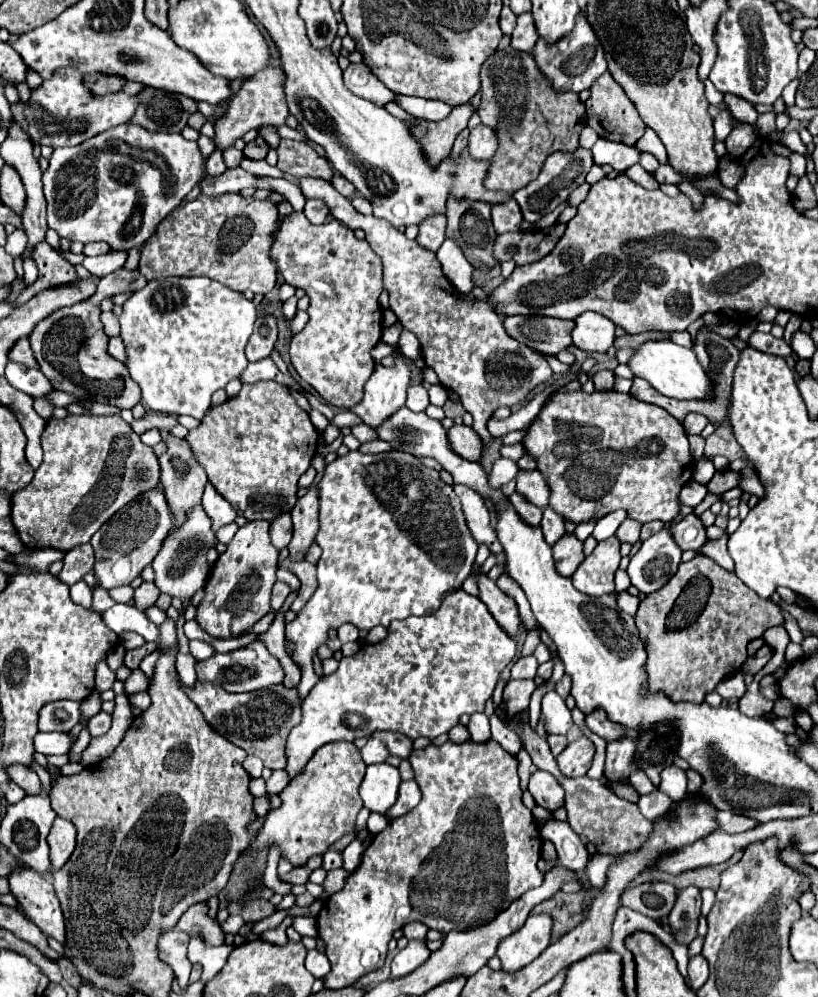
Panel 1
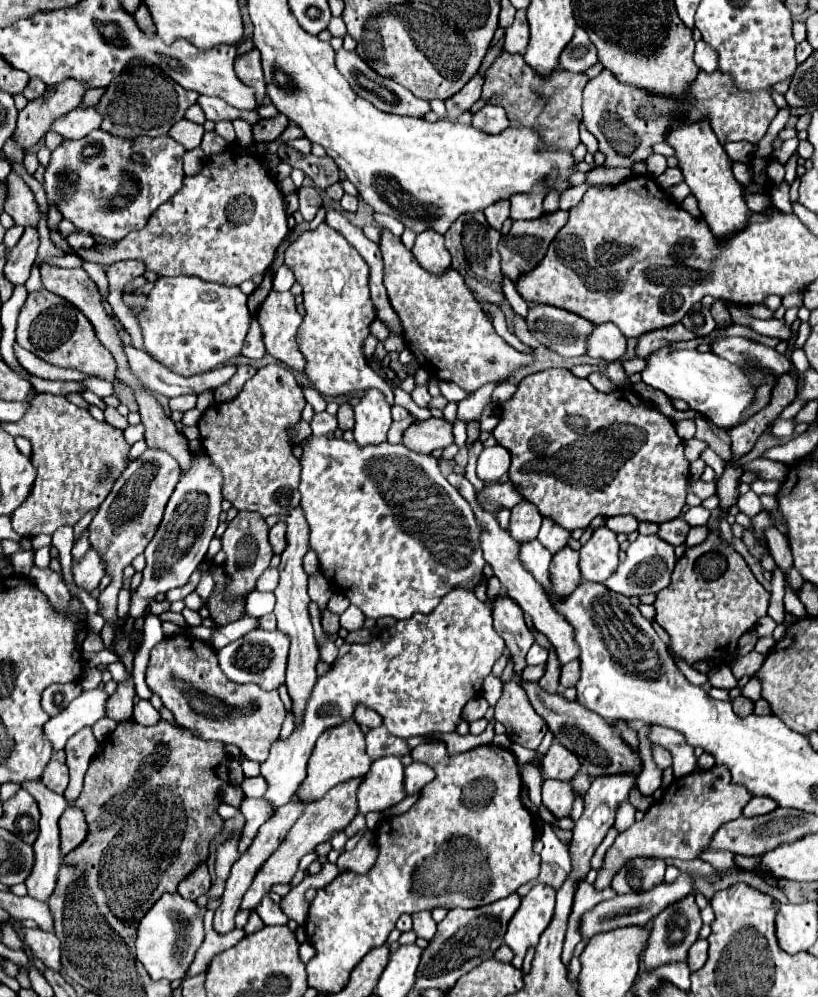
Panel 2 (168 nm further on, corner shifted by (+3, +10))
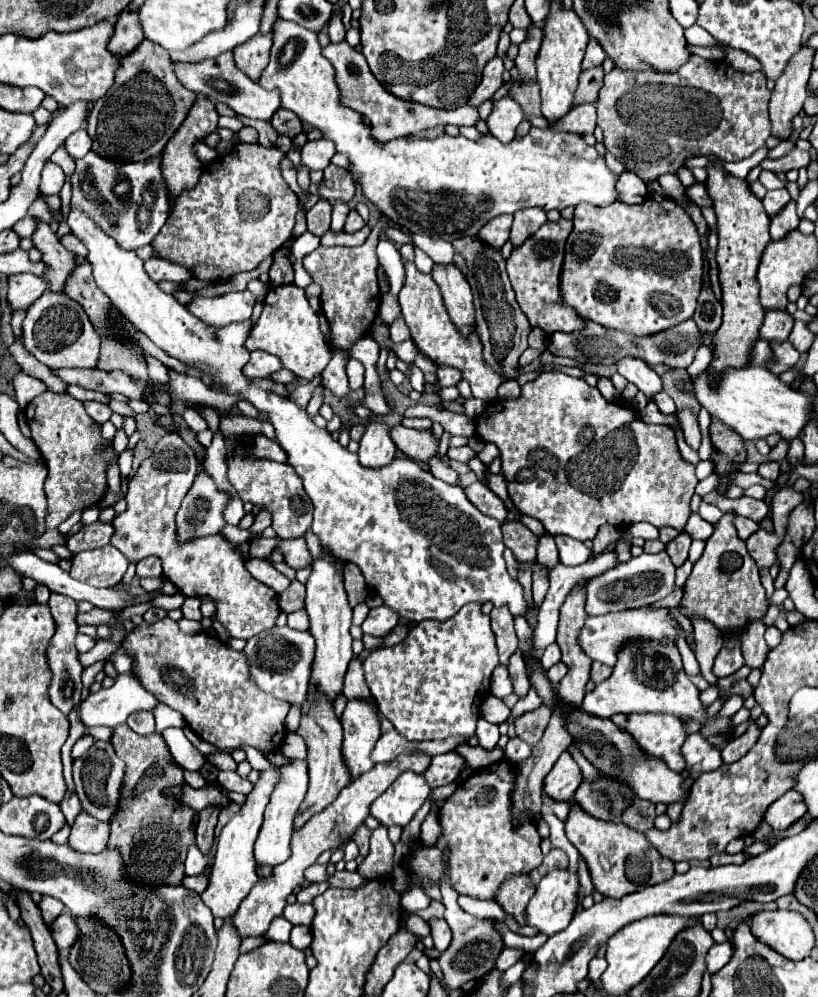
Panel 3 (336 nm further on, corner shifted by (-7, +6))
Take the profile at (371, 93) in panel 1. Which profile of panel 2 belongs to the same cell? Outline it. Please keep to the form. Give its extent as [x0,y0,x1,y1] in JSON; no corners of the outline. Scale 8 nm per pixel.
[336,49,430,117]

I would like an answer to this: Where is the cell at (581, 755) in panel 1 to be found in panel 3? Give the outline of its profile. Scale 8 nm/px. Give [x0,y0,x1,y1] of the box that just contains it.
[544,751,582,801]

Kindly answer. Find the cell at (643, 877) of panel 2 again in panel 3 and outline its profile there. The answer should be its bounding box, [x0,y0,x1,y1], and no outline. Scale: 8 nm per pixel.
[566,801,674,899]

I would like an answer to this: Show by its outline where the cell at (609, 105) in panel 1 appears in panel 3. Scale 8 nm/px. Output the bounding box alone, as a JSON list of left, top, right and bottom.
[596,55,770,181]

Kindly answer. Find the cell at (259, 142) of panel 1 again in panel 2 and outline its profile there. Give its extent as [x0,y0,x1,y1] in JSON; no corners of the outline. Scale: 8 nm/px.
[252,115,288,143]

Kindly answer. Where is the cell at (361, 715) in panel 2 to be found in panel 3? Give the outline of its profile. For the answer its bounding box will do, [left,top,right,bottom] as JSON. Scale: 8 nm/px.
[344,655,370,699]

